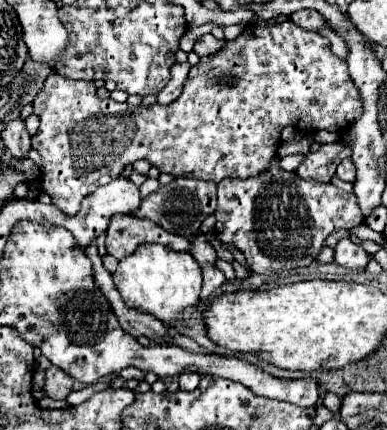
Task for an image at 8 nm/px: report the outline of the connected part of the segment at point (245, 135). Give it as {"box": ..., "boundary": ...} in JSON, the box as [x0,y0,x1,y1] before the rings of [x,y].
{"box":[31,21,363,215],"boundary":[[[285,21],[285,23],[269,25],[269,27],[263,27],[263,29],[255,27],[255,25],[249,25],[235,41],[227,41],[223,53],[211,55],[211,57],[201,57],[201,61],[195,67],[191,67],[191,73],[189,73],[189,79],[187,79],[187,83],[183,87],[181,97],[171,105],[155,103],[149,107],[134,107],[129,103],[117,103],[117,101],[113,101],[109,97],[99,99],[97,93],[95,93],[93,81],[73,81],[73,79],[65,79],[65,77],[57,75],[57,73],[51,73],[51,77],[47,77],[47,81],[45,81],[43,91],[39,91],[39,95],[33,101],[33,113],[39,117],[39,131],[37,131],[35,137],[31,137],[31,145],[43,159],[43,169],[41,169],[41,177],[39,177],[41,189],[43,189],[45,195],[51,197],[51,201],[65,215],[77,215],[79,209],[81,209],[81,201],[87,195],[91,195],[99,185],[105,185],[105,183],[117,179],[123,173],[123,169],[127,165],[131,165],[133,161],[137,161],[137,159],[147,159],[147,161],[151,161],[151,165],[159,167],[163,173],[171,173],[175,177],[193,177],[193,179],[205,179],[205,181],[215,181],[215,183],[219,183],[225,177],[241,177],[241,179],[245,179],[245,177],[259,175],[277,157],[275,151],[279,147],[279,135],[281,135],[281,131],[285,127],[293,127],[295,131],[303,131],[303,133],[313,133],[313,131],[319,131],[319,129],[339,133],[339,131],[347,129],[347,125],[351,125],[355,119],[359,119],[359,115],[363,113],[363,101],[361,101],[361,95],[359,95],[359,91],[357,91],[349,71],[347,71],[347,61],[339,59],[337,55],[331,53],[329,39],[319,35],[319,33],[303,31],[301,27],[295,27],[295,23]]]}

